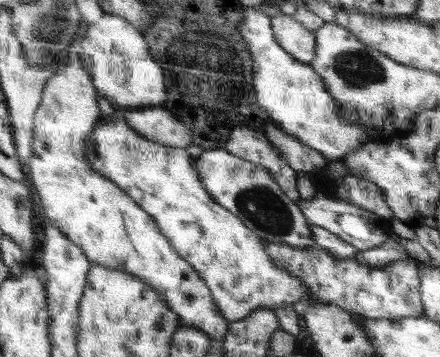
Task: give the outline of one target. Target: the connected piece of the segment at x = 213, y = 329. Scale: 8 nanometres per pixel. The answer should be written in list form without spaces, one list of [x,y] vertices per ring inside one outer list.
[[[68,64],[68,67],[64,65],[59,69],[43,89],[38,113],[35,112],[34,143],[28,166],[31,170],[29,183],[36,187],[47,219],[76,245],[80,245],[83,253],[88,253],[91,263],[124,270],[156,288],[162,294],[162,300],[166,300],[168,308],[178,314],[180,327],[192,326],[208,334],[210,341],[224,341],[228,320],[224,319],[210,295],[208,286],[196,274],[196,270],[176,252],[147,210],[142,209],[123,189],[116,186],[114,181],[96,173],[96,169],[92,169],[92,165],[88,163],[88,136],[92,135],[92,130],[96,128],[100,113],[99,105],[96,105],[94,86],[91,76],[82,67]]]

